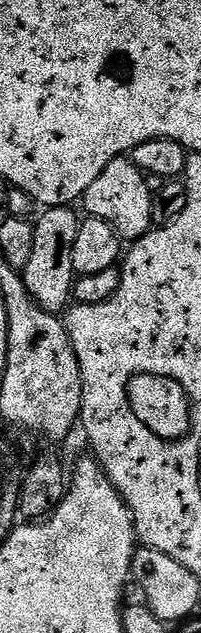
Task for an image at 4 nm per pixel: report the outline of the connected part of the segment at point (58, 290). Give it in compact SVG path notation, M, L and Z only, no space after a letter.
M71 206L48 207L45 215L35 220L34 250L22 273L34 301L53 313L63 312L73 302L74 284L78 278L74 269L74 241L78 238L82 219L72 210Z

